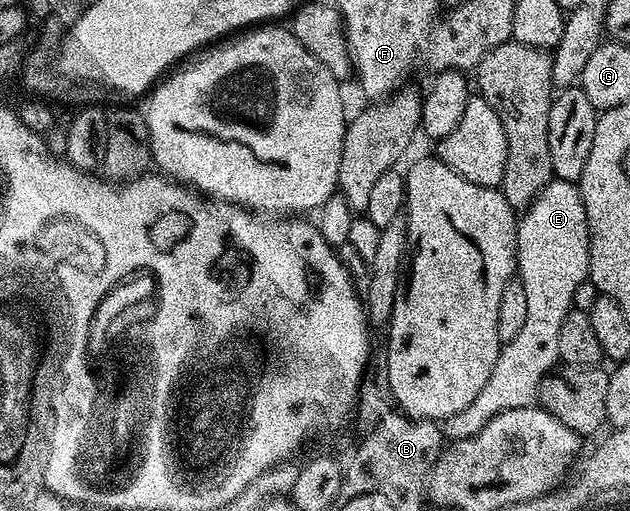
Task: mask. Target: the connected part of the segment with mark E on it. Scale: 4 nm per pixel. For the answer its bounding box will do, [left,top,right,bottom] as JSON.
[443,177,589,440]

